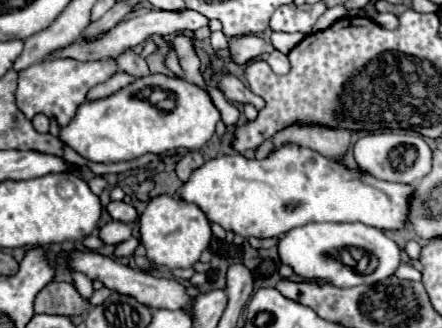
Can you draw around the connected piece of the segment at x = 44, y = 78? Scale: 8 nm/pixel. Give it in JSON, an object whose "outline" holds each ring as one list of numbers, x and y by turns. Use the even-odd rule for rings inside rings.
{"outline":[[59,58,59,60,45,60,33,64,19,72,19,86,17,86,17,106,25,114,27,120,33,120,37,114,45,114,47,118,55,118,61,128,65,128,73,118,85,94,95,84,109,80,117,72,117,62,113,58,95,60,95,62,79,62,73,58]]}

